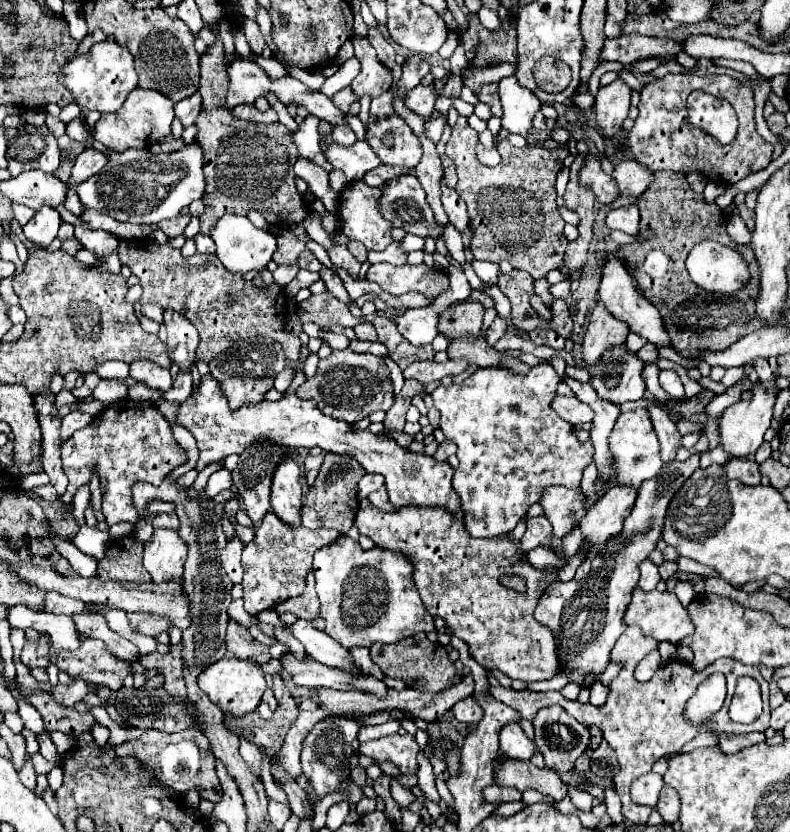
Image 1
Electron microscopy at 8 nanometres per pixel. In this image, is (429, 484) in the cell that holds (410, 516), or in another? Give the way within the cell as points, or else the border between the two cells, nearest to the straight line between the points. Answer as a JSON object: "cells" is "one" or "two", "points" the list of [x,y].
{"cells":"two","points":[[396,509],[405,508],[408,506],[440,507],[444,510],[447,510],[450,514],[462,516]]}

